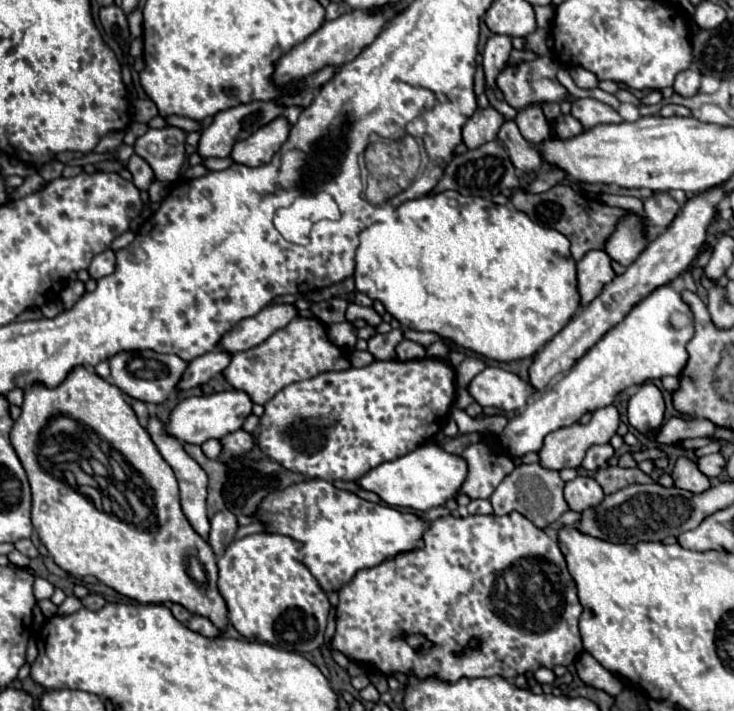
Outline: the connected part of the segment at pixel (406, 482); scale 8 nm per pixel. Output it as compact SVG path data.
M431 443L421 445L399 459L373 467L371 471L367 471L367 475L359 477L355 483L365 491L377 493L391 507L427 511L431 507L443 505L447 499L457 497L457 489L465 481L465 475L467 475L467 463L461 457L449 455L439 445Z

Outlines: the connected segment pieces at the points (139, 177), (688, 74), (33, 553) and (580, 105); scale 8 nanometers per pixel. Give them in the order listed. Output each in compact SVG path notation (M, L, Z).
M131 155L131 159L127 161L127 169L129 169L129 173L133 175L135 187L137 187L139 191L147 191L149 185L153 183L153 179L155 179L151 167L147 165L147 161L141 159L139 155Z
M687 69L687 71L681 71L673 83L673 89L677 95L681 97L693 97L697 91L699 91L699 81L701 81L701 75L699 71L695 69Z
M19 539L19 541L15 543L15 549L17 549L17 551L21 551L23 555L31 557L31 559L39 555L39 551L37 551L37 549L35 549L35 545L31 543L31 539Z
M573 99L571 115L577 121L581 121L583 129L591 129L601 123L621 123L623 121L611 105L601 103L597 99Z

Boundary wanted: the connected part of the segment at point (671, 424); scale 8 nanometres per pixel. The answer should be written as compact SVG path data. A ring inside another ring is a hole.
M673 417L669 419L655 435L655 443L681 443L683 439L693 439L693 437L713 437L715 425L709 421L699 421L699 419L683 419L683 417Z

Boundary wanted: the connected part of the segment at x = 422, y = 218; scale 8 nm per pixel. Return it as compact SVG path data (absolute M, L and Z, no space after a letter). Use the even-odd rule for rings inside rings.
M445 191L435 197L421 197L415 201L403 203L399 209L395 209L395 215L389 221L375 223L367 227L359 235L359 247L355 253L355 287L357 291L363 291L371 299L377 299L385 305L385 309L405 327L415 329L415 331L431 331L437 333L441 339L453 341L455 345L473 351L477 355L483 355L485 359L493 361L515 361L515 359L527 359L531 357L537 349L541 349L545 343L549 343L569 321L571 315L575 315L581 307L579 301L579 291L577 291L577 269L575 269L575 259L571 257L569 251L569 239L555 231L555 229L545 229L537 223L533 223L525 213L517 209L509 209L505 205L495 205L491 201L485 201L481 197L463 197L457 191Z

